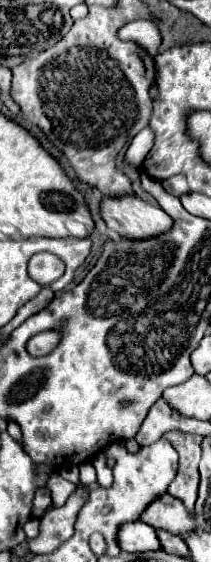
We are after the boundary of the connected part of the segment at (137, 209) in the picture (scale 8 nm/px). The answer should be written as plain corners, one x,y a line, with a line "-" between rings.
122,194
122,196
104,196
100,202
100,216
106,222
108,228
116,230
118,236
124,238
150,238
152,234
162,234
172,226
172,218
164,214
158,206
150,206
144,200
136,198
134,194

